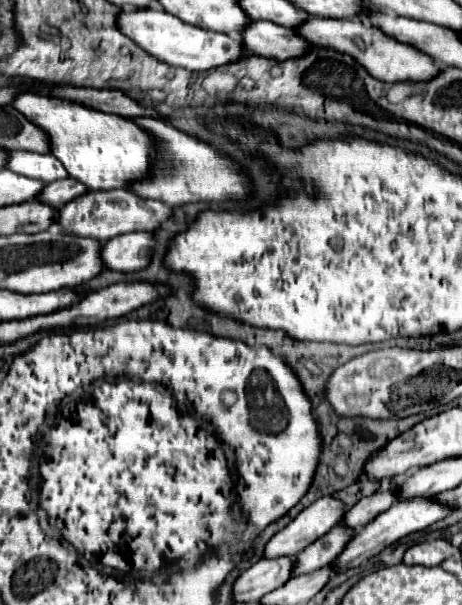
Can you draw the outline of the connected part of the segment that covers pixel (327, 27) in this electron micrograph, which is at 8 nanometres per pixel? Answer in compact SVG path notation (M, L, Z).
M310 18L304 26L298 28L298 32L318 48L332 48L332 50L350 54L380 82L388 82L388 84L430 82L442 72L442 68L438 68L434 60L428 58L428 54L412 48L412 44L404 44L388 36L378 26L372 26L370 22L360 18L344 18L344 20Z

